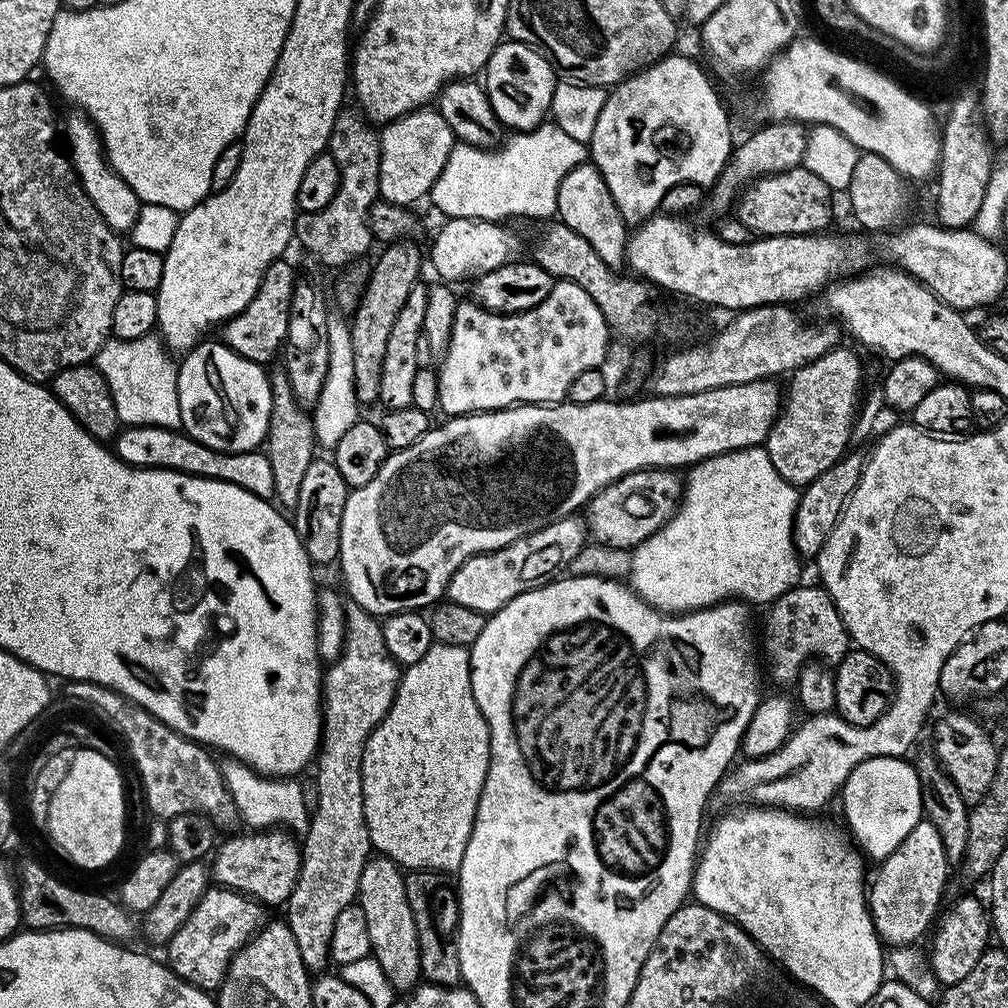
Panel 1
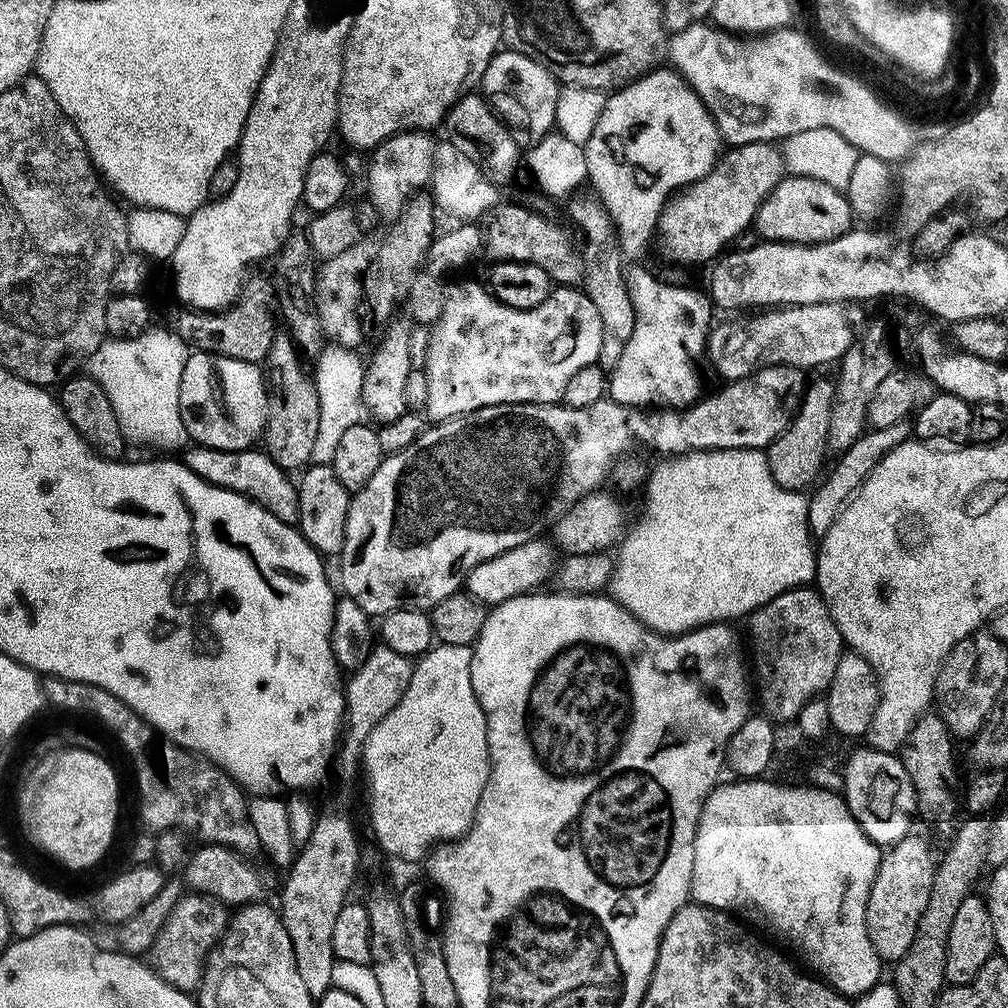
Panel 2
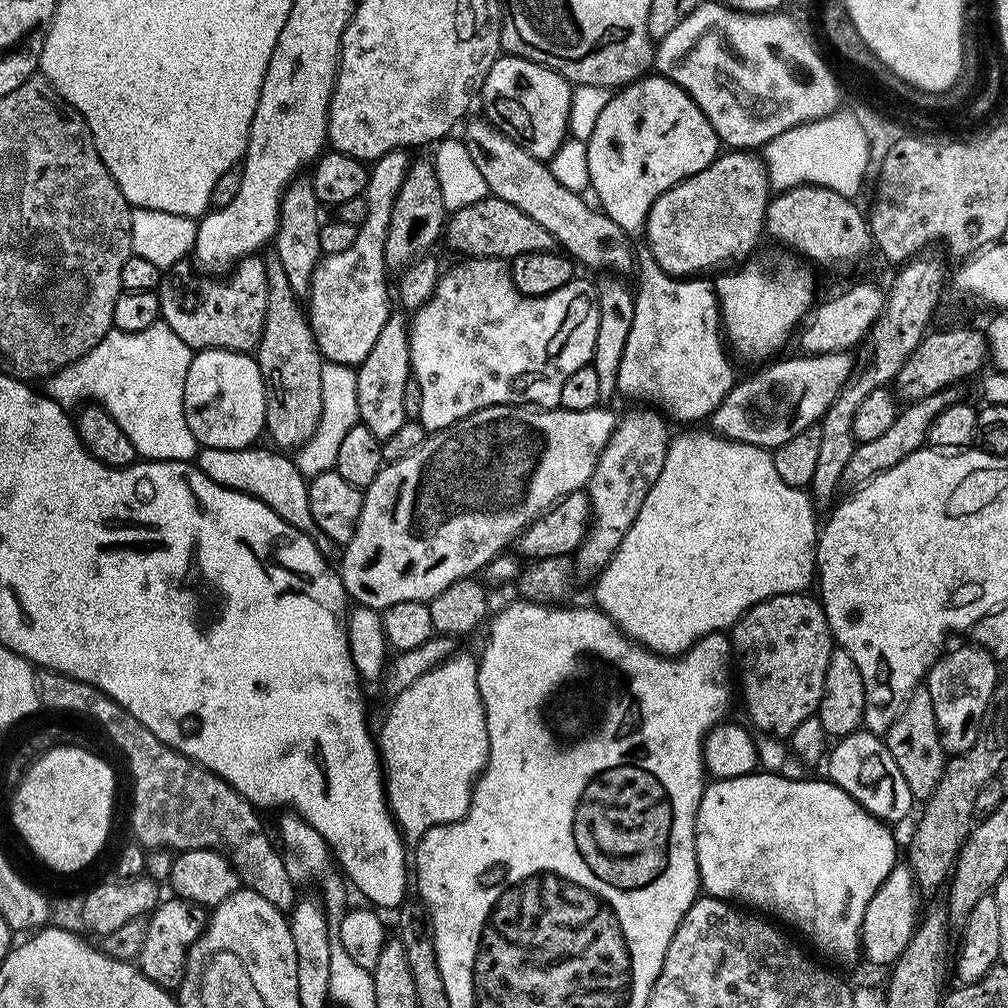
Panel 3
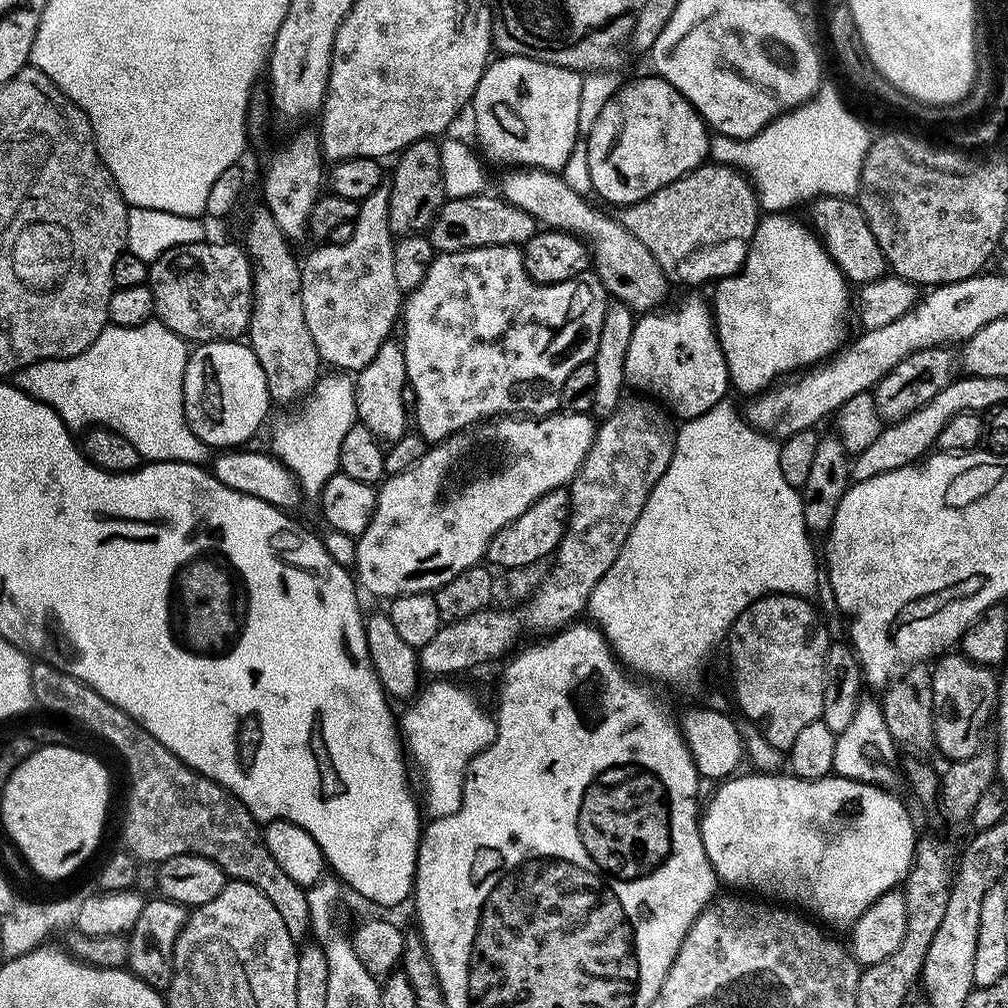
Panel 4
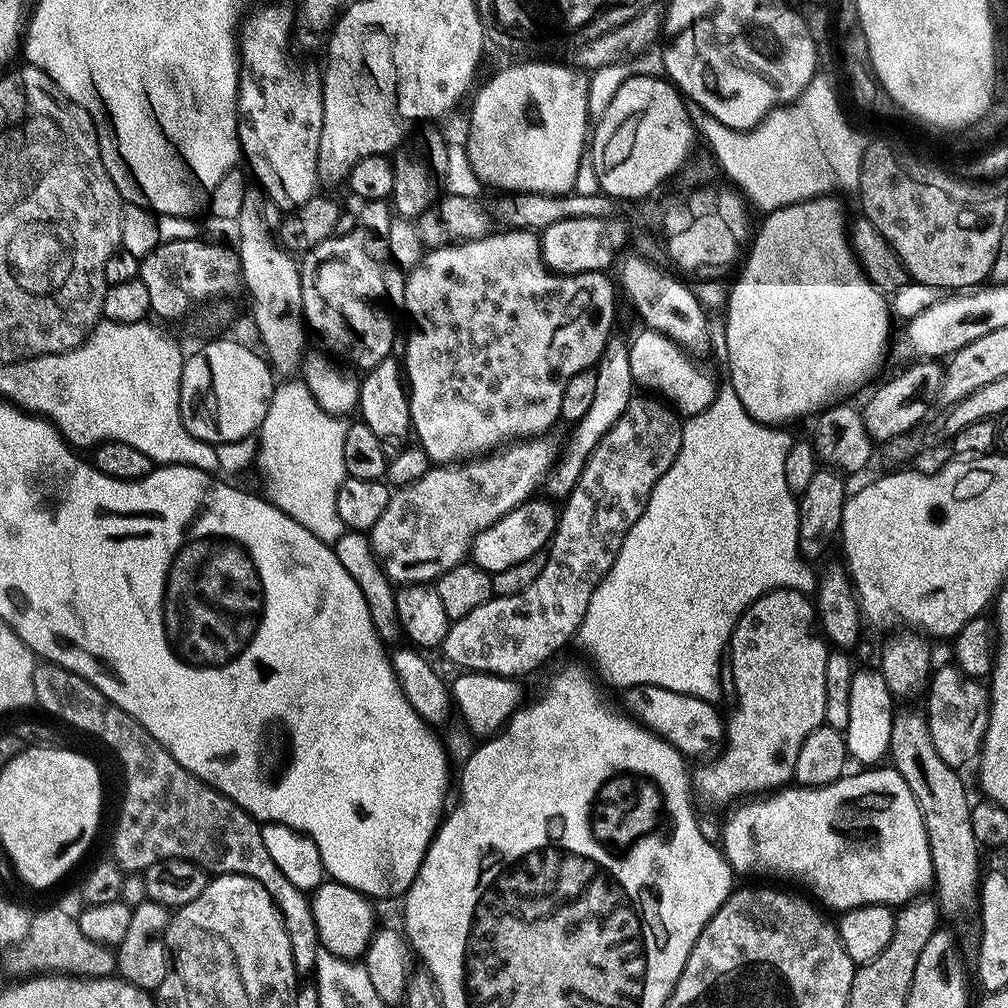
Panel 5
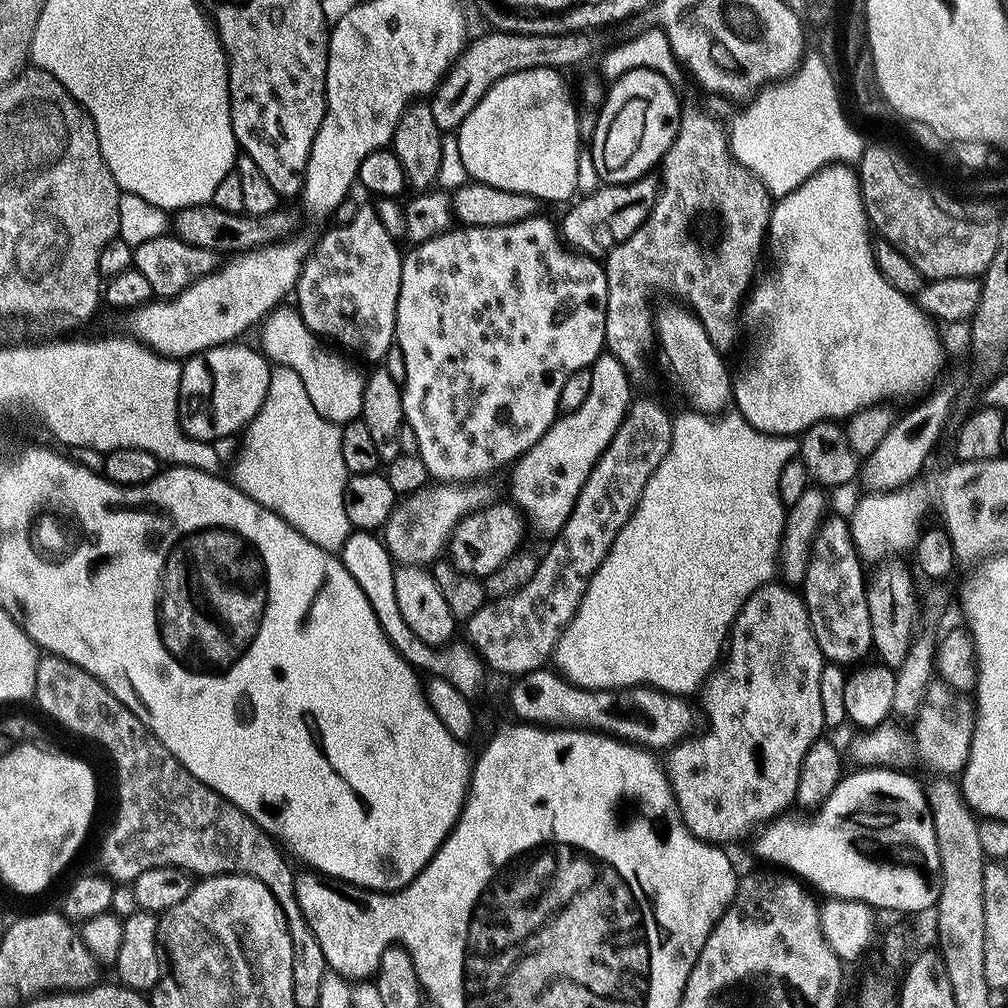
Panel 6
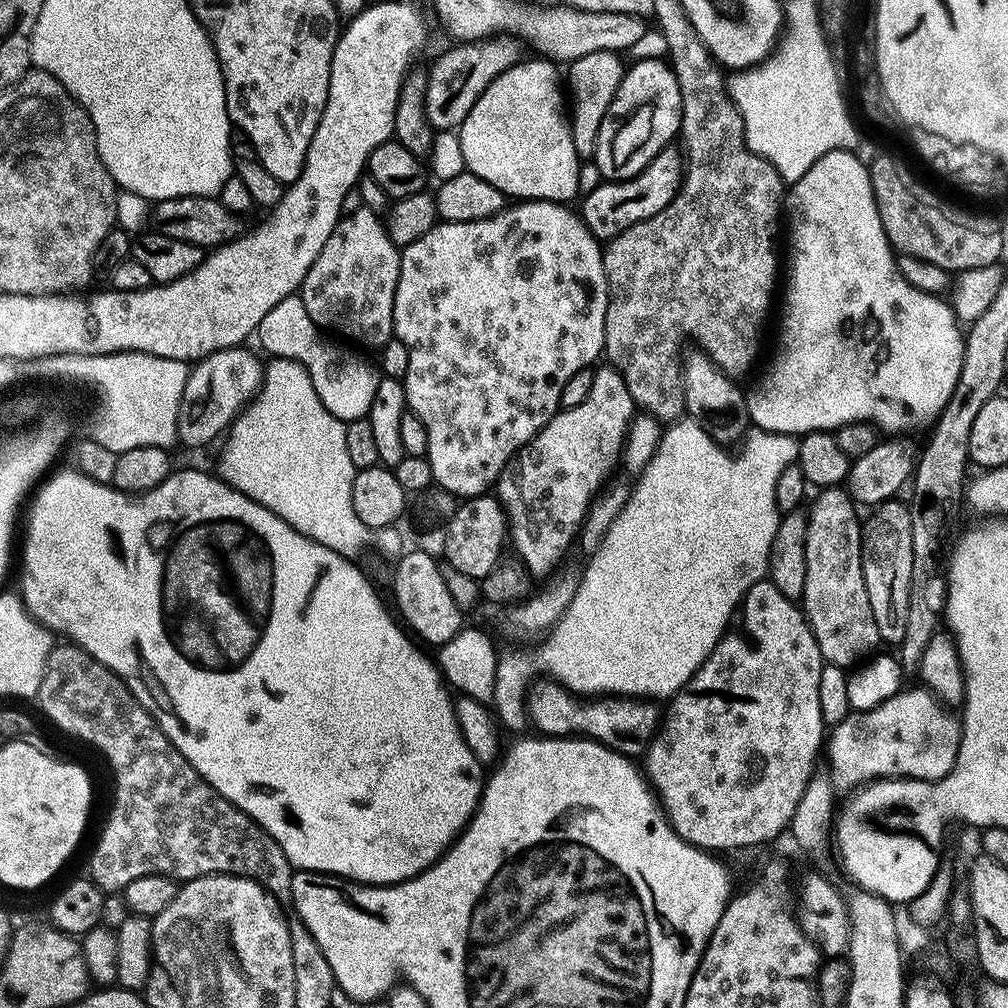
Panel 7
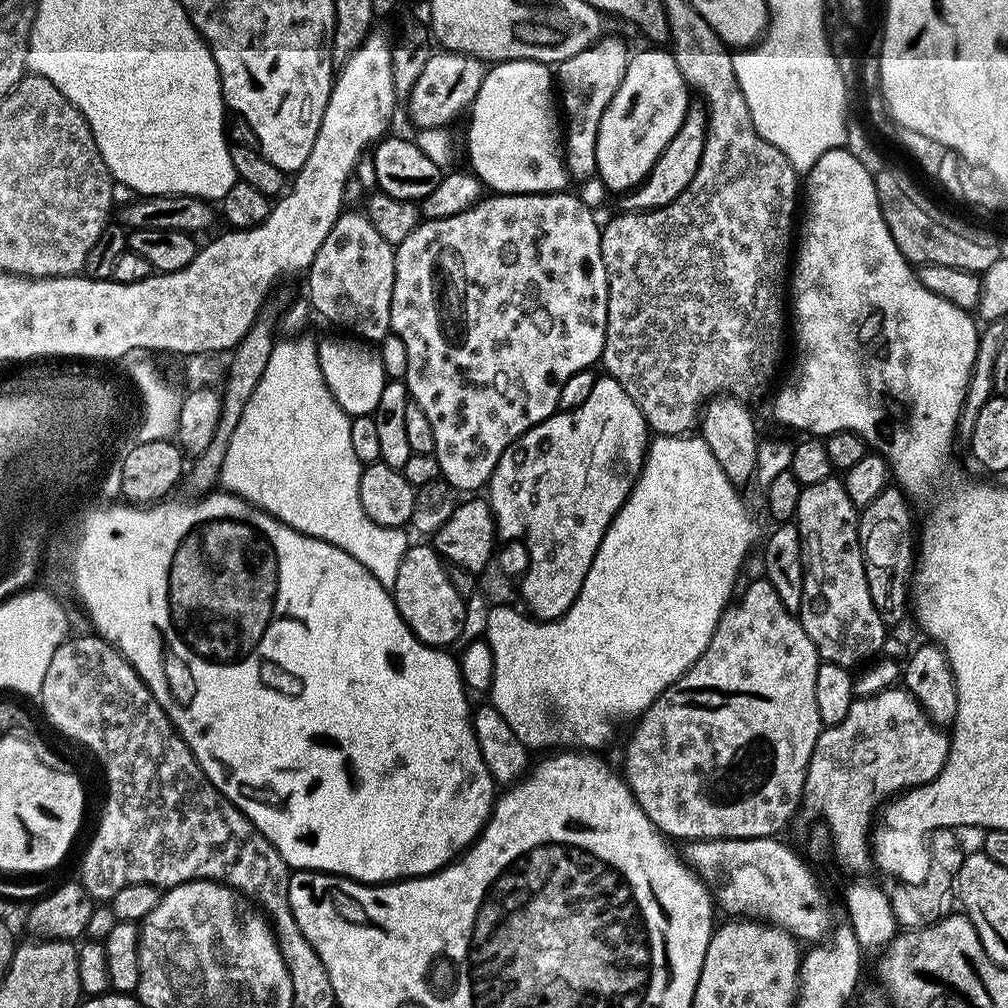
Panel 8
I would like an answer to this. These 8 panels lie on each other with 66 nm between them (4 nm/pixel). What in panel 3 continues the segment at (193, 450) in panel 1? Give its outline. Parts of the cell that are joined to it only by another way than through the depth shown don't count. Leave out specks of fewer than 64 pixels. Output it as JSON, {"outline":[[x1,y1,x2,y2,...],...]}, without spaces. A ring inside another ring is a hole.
{"outline":[[261,446,246,448,201,447,197,453,196,465,200,472,206,474,214,482,218,482,226,489,246,493,248,496,260,500,288,525,294,526,307,533,318,546,318,550,326,558,337,555,338,546,316,528,313,514,310,513,310,500,306,477,298,470,291,457,284,457,283,453]]}

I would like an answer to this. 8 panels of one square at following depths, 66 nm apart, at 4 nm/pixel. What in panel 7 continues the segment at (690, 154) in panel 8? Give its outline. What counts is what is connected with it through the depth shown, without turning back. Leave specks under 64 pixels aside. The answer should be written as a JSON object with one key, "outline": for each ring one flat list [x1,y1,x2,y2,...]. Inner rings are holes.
{"outline":[[669,146,660,151,647,166,629,180,609,180,601,182,584,199,582,219,597,240,607,242,619,232,664,211,664,207,673,200,680,190,680,181,684,178,686,156,679,147]]}

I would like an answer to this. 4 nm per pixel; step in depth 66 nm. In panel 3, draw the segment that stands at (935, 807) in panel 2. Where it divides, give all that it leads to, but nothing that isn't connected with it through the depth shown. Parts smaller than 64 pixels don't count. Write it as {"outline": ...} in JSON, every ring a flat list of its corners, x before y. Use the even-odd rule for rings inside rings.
{"outline":[[927,687,916,688,904,701,896,713,896,721,884,733,884,741,894,762,902,771,902,776,906,778,913,799,918,802,929,800,942,778,948,753,944,749,940,727,934,718,934,702]]}

